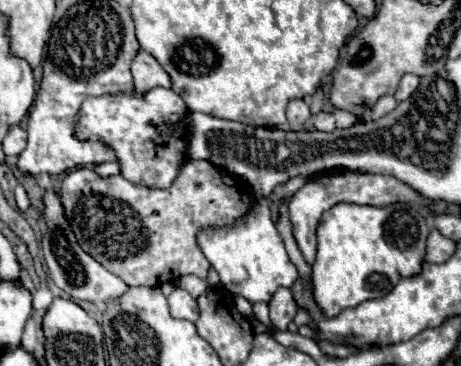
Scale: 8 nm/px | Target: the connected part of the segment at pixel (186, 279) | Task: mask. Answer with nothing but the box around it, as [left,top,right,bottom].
[177,268,219,298]

